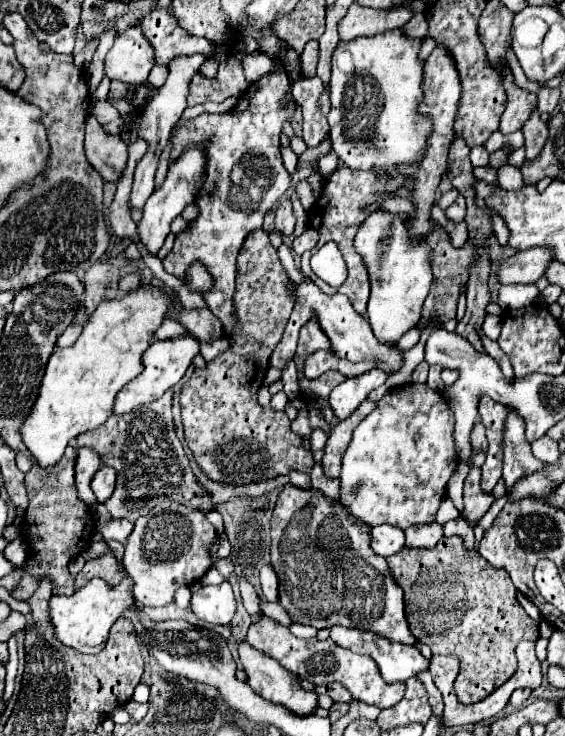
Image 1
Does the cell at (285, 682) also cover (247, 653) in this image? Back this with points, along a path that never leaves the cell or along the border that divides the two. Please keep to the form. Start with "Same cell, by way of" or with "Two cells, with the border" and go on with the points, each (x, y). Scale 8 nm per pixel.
Same cell, by way of (267, 669)

